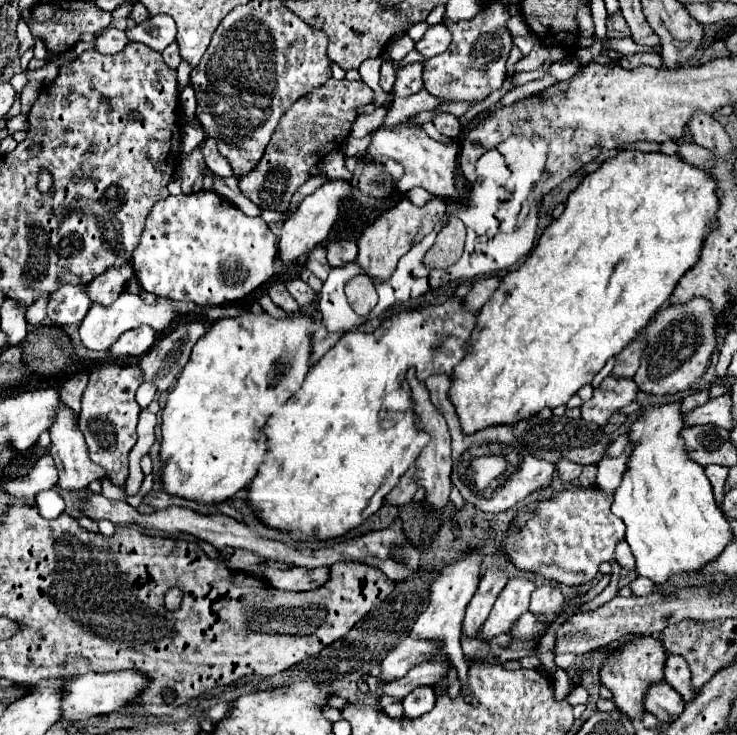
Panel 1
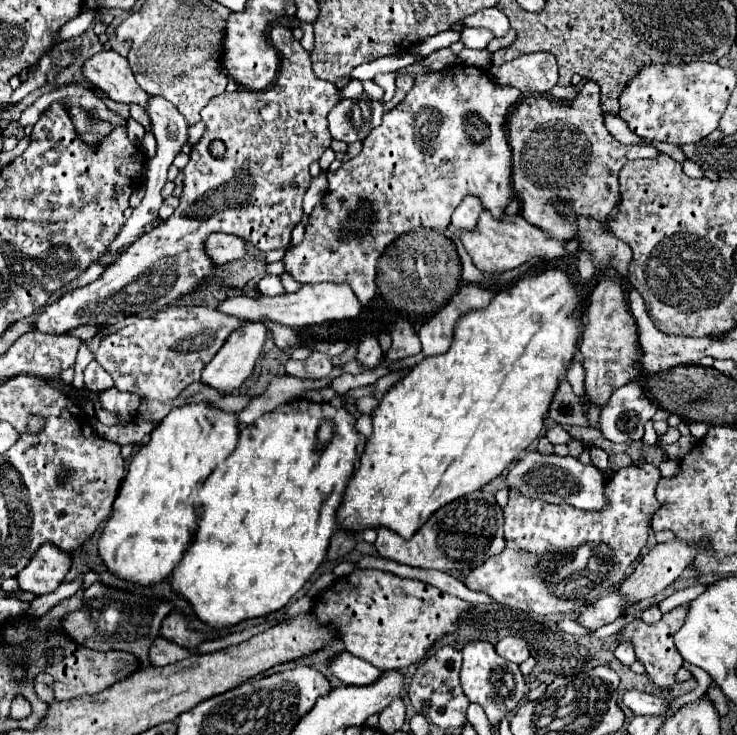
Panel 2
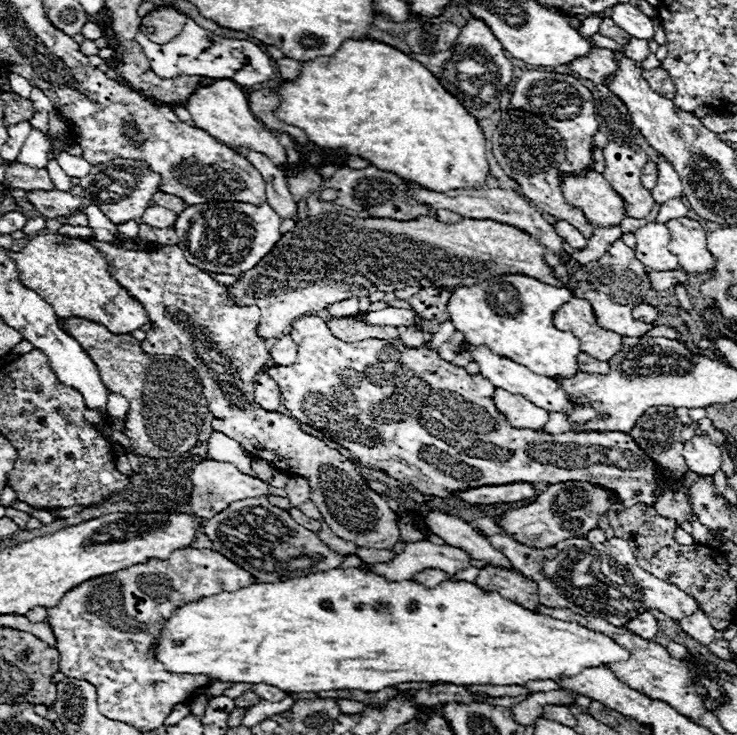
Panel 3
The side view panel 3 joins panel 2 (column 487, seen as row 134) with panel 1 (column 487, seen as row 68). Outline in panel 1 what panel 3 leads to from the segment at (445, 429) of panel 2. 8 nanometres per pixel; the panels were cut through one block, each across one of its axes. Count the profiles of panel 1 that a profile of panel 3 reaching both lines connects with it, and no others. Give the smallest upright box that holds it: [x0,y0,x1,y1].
[448,150,718,434]

